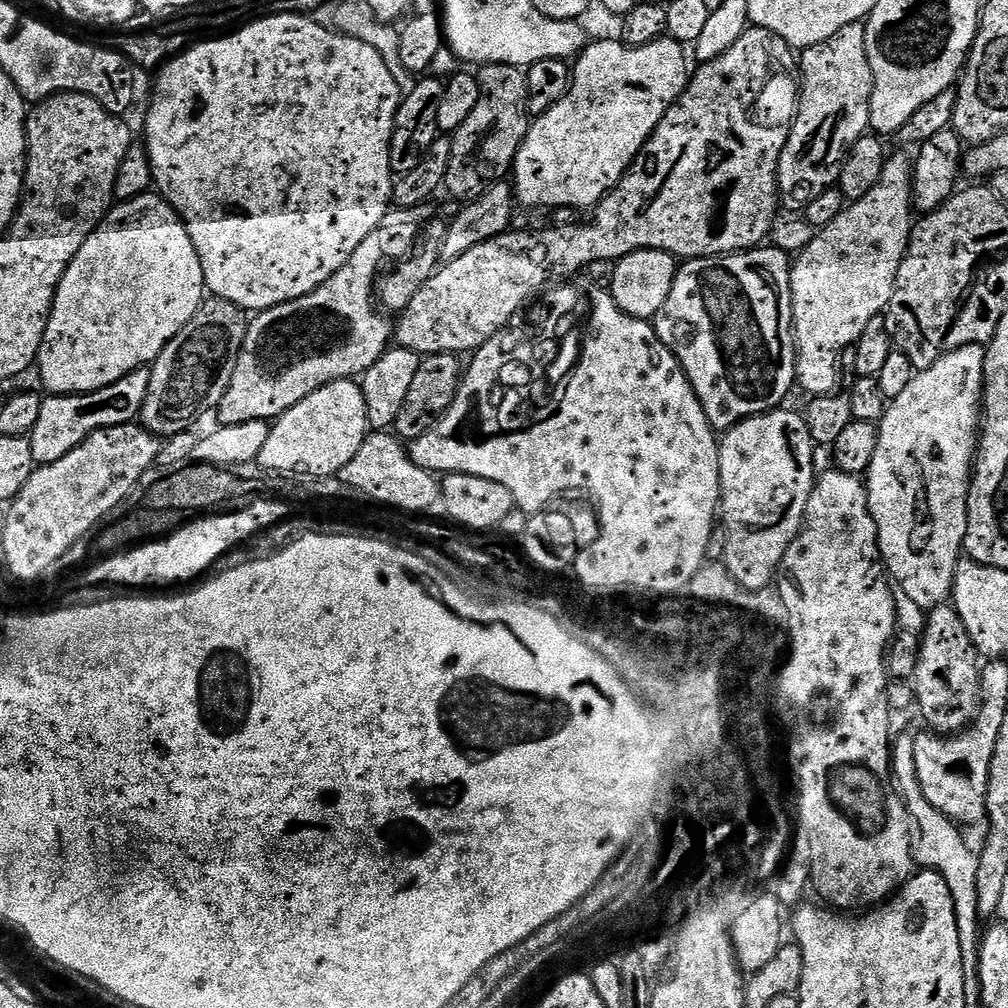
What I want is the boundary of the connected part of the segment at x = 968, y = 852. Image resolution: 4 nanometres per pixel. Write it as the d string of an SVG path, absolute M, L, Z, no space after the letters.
M900 733L895 737L892 754L893 779L897 789L903 797L912 823L918 835L914 840L912 857L915 867L920 870L937 872L946 878L946 886L950 886L950 898L954 898L954 914L958 922L958 928L962 934L968 932L979 933L982 928L982 917L978 910L978 862L980 857L977 849L971 848L964 841L961 829L949 816L942 814L930 802L922 792L921 783L918 782L917 770L914 761L915 735Z

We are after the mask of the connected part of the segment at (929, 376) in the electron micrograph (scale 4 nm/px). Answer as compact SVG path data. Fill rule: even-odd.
M979 344L962 346L950 354L946 354L934 366L917 371L912 377L910 386L898 394L898 398L891 401L884 409L878 427L878 450L874 450L874 462L870 462L866 473L866 487L868 489L868 505L870 514L876 523L878 530L878 542L880 543L880 558L884 562L885 569L893 581L898 585L899 591L904 592L918 606L925 610L931 610L947 605L952 594L952 583L956 577L956 567L962 559L964 535L968 525L968 487L972 484L974 461L978 451L978 433L982 428L982 401L984 398L984 354L985 349Z

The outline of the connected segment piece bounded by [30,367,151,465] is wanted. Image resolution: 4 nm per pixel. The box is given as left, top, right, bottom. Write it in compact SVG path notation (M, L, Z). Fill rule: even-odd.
M147 367L136 368L110 387L97 392L70 396L49 395L42 406L38 426L34 426L30 437L37 465L58 462L58 458L66 458L70 450L74 450L87 436L100 428L133 423L139 417L143 403L146 402L150 378L151 374Z

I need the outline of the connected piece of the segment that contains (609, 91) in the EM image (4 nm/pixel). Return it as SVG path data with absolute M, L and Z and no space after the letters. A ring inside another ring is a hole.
M665 38L655 40L646 46L631 48L629 44L624 43L623 39L600 40L597 44L589 43L584 51L575 57L574 67L571 69L571 84L564 97L561 98L552 108L546 110L541 116L535 117L529 123L528 133L522 142L522 146L516 155L516 162L512 165L510 173L514 181L514 191L517 201L528 208L588 208L595 209L596 205L616 187L628 173L628 167L636 160L636 156L644 148L644 144L651 138L656 127L662 122L662 118L672 108L672 103L686 90L690 79L690 67L688 68L688 56L684 53L684 48L676 40Z

